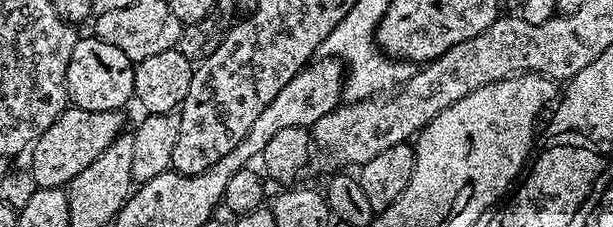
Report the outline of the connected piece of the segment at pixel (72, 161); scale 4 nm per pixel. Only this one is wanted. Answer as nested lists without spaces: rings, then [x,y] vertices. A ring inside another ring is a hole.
[[[74,107],[64,109],[62,115],[51,124],[49,131],[45,131],[45,135],[37,138],[29,150],[31,156],[29,171],[36,186],[40,189],[54,189],[70,185],[73,178],[81,175],[81,171],[85,171],[85,167],[89,167],[89,163],[93,163],[93,159],[97,159],[97,155],[101,155],[101,151],[105,151],[105,147],[109,147],[109,143],[113,143],[113,139],[117,139],[119,134],[124,132],[123,115],[117,109],[113,111],[85,111]]]

